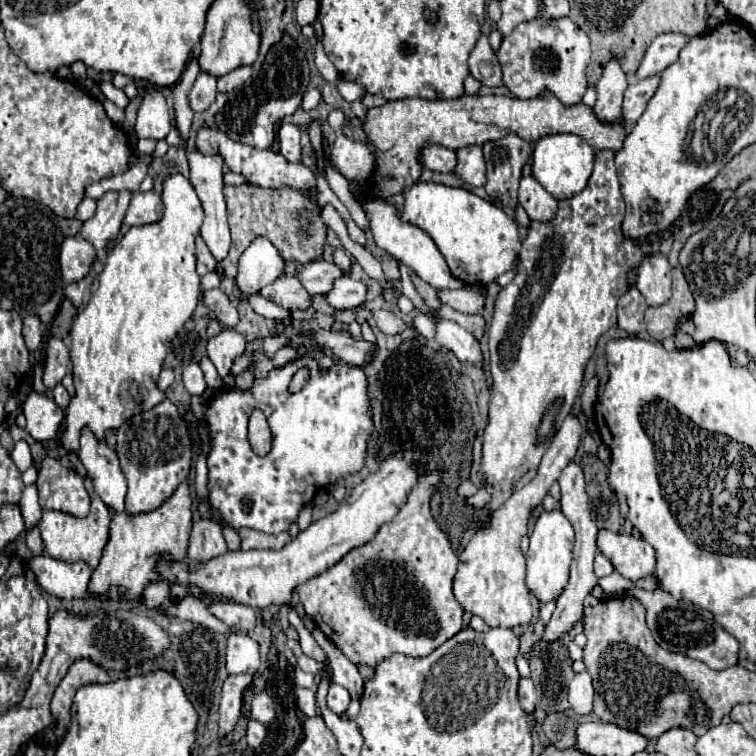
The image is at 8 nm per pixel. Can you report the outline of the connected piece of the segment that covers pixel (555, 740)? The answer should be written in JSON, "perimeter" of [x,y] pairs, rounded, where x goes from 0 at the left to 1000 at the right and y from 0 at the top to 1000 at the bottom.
{"perimeter":[[[746,942],[725,944],[722,952],[717,955],[717,966],[728,984],[733,984],[735,989],[754,989],[759,984],[762,960]]]}

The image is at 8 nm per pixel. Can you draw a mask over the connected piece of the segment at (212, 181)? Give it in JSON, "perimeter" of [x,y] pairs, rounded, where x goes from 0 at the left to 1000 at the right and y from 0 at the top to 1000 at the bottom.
{"perimeter":[[[262,196],[246,201],[246,209],[249,209],[249,217],[251,217],[251,241],[257,243],[257,251],[259,251],[262,262],[270,272],[270,294],[267,294],[267,302],[265,302],[265,312],[272,317],[278,333],[291,347],[294,341],[299,341],[299,333],[304,328],[304,304],[302,304],[302,294],[299,294],[299,267],[296,267],[296,259],[294,259],[296,209],[291,204],[272,206]]]}

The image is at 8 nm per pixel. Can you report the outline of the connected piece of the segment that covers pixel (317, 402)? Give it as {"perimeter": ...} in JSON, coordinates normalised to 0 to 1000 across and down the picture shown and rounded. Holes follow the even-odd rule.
{"perimeter":[[[399,471],[378,481],[376,487],[357,489],[352,500],[336,500],[333,513],[328,516],[315,516],[312,511],[291,513],[288,521],[283,521],[278,529],[270,532],[270,558],[280,582],[280,593],[275,601],[278,669],[286,672],[296,685],[296,690],[302,690],[310,698],[333,698],[352,706],[370,706],[378,704],[384,693],[392,690],[397,672],[413,664],[423,643],[434,646],[458,627],[476,624],[476,619],[481,616],[484,593],[495,571],[495,558],[489,548],[489,524],[487,524],[487,497],[476,484],[463,484],[458,479],[444,479],[434,492],[426,492],[421,476],[415,476],[413,471]],[[399,484],[410,487],[410,503],[397,519],[384,521],[381,508],[389,492]],[[336,540],[344,540],[349,545],[360,571],[360,595],[352,603],[336,601],[325,579],[328,553]],[[323,619],[370,619],[370,627],[365,635],[354,635],[352,627],[349,640],[344,646],[344,632],[336,632],[339,630],[336,624],[323,624]],[[323,664],[328,664],[331,672],[328,677],[323,677]]]}

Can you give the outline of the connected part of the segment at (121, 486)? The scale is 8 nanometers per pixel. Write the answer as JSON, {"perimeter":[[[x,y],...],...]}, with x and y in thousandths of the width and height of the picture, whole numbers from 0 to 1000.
{"perimeter":[[[116,563],[106,571],[106,593],[101,598],[122,630],[124,648],[135,664],[151,675],[164,675],[167,635],[161,630],[153,598],[140,587],[140,582],[130,582]]]}

